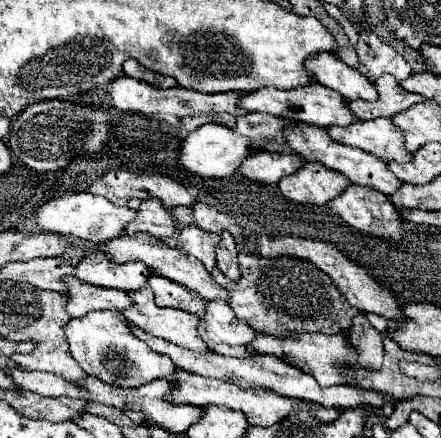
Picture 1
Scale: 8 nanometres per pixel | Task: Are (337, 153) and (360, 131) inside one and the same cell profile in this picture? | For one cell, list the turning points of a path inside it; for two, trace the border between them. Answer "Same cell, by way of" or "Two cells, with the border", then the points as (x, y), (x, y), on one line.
Two cells, with the border (327, 129), (329, 136), (339, 142), (339, 144), (358, 148), (388, 163)

